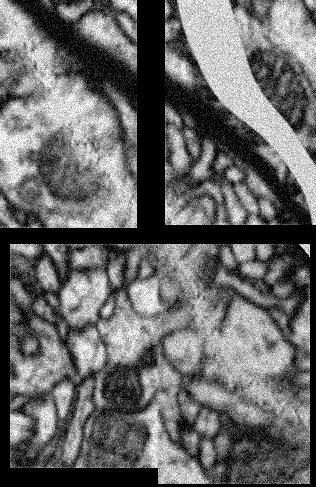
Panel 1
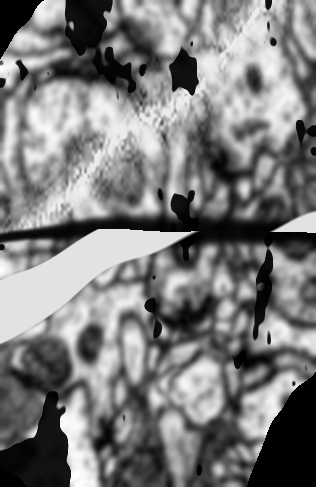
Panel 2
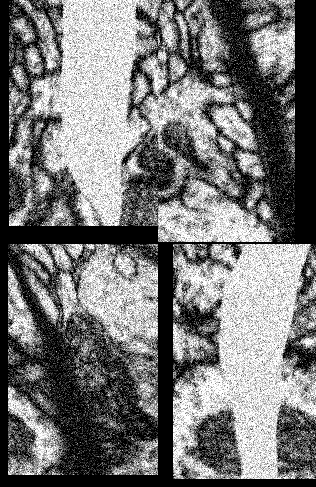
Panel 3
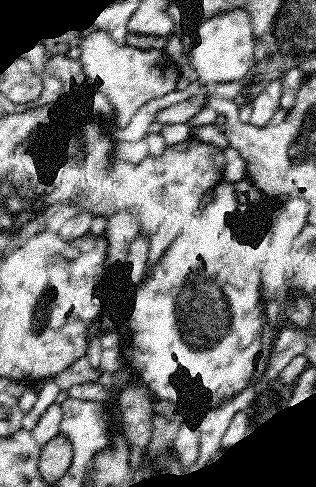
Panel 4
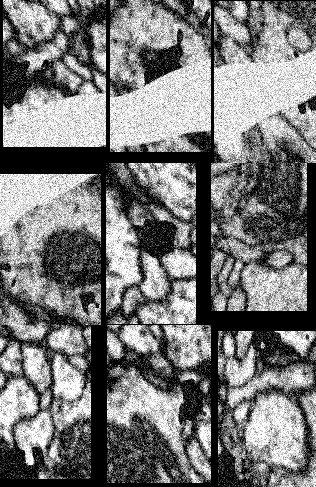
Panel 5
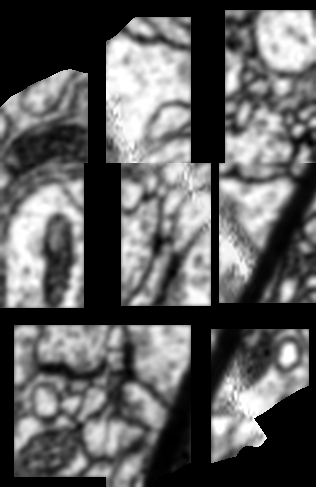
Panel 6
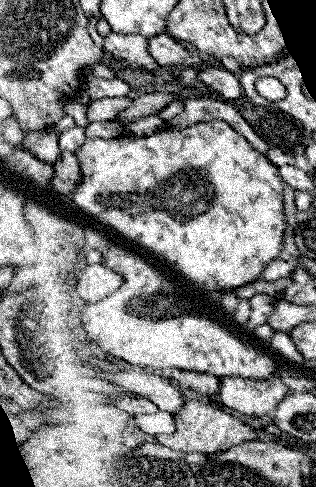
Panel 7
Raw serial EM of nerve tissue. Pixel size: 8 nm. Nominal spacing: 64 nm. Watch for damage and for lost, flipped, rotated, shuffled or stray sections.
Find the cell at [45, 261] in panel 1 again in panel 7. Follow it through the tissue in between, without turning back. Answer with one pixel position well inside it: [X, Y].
[167, 52]

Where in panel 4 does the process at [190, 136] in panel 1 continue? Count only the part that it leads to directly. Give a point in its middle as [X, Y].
[120, 229]

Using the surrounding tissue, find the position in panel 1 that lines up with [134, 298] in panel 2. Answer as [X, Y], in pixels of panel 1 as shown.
[172, 323]

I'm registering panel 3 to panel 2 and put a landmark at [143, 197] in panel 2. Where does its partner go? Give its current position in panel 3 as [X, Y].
[30, 430]

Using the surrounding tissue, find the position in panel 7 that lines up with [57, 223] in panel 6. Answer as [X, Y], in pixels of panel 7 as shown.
[141, 308]

